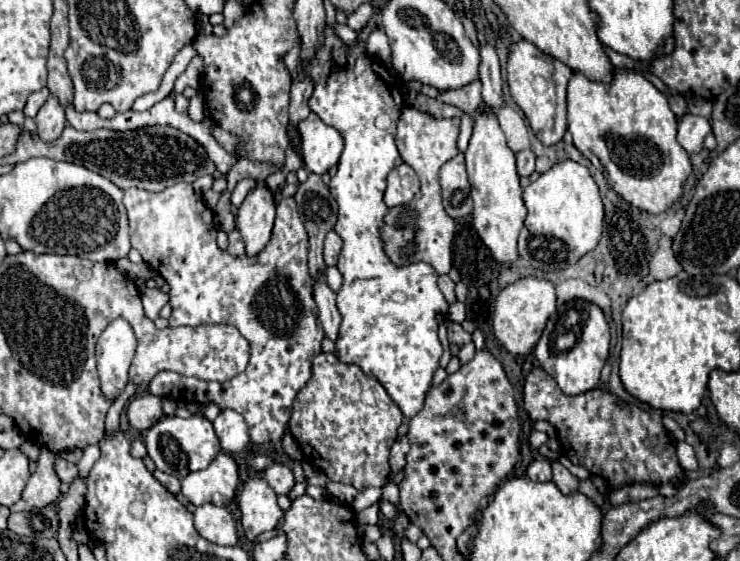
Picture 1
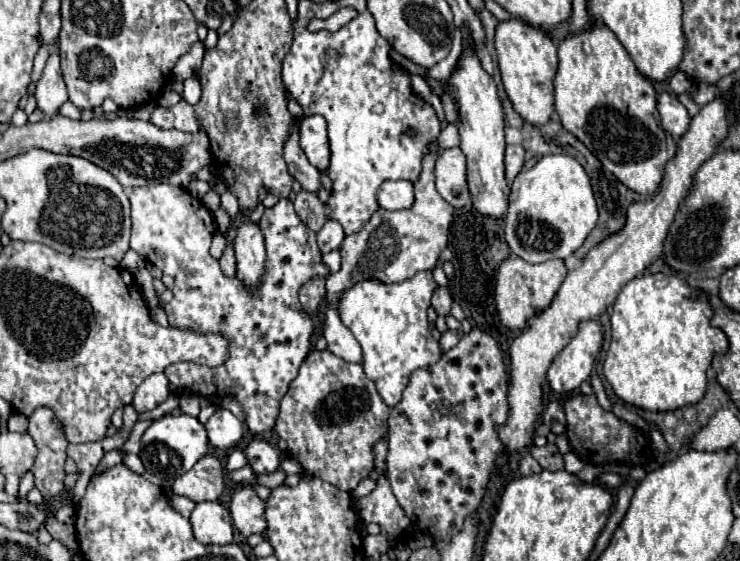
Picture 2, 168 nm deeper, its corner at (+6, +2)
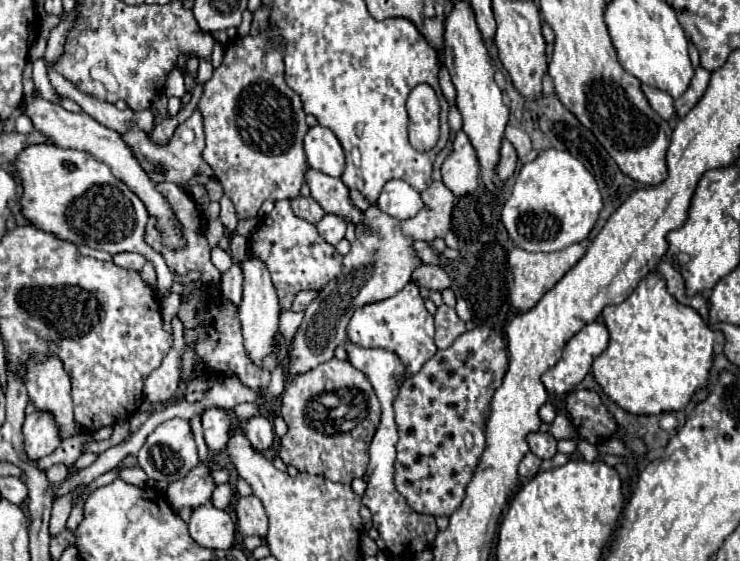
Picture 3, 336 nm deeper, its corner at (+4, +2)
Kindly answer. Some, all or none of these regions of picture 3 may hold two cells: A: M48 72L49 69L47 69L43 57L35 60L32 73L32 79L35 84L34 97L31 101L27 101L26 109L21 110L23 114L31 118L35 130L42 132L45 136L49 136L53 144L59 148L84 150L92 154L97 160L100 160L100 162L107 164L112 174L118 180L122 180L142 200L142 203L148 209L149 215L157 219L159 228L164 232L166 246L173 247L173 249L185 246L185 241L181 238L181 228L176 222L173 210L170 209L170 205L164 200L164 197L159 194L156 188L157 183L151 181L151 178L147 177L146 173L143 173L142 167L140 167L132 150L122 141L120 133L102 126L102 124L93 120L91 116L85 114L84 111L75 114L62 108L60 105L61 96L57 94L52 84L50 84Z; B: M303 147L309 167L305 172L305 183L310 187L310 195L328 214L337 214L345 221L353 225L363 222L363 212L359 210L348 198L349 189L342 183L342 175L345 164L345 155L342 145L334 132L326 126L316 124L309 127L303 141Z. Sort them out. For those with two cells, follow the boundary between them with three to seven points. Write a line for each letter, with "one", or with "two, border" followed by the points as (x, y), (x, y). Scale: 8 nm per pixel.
A: two, border (35, 92), (51, 103), (59, 105)
B: two, border (309, 167), (324, 172), (339, 177)

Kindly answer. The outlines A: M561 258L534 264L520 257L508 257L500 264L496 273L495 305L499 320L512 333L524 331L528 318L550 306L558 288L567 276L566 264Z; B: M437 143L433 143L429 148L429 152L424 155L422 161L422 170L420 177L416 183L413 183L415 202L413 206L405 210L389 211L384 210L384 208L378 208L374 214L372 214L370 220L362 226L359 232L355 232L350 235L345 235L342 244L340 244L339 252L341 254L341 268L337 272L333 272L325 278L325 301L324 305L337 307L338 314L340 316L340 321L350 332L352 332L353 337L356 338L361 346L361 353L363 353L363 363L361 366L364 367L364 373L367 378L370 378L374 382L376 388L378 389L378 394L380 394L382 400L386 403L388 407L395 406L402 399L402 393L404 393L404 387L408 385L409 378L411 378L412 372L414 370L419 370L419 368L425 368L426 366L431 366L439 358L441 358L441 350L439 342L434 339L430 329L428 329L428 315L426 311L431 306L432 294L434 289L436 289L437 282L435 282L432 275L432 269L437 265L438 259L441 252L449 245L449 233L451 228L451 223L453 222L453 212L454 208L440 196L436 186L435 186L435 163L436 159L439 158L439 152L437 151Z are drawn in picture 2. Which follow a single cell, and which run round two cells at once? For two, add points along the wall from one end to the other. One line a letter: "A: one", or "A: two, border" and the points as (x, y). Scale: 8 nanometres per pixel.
A: one
B: two, border (430, 270), (416, 271), (395, 283), (365, 278), (350, 286), (340, 296), (338, 306)

